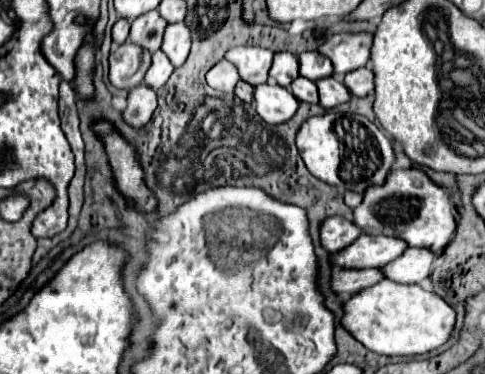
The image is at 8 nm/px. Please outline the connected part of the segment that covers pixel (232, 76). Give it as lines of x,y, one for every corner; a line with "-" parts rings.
220,60
220,62
218,62
214,68
210,68
208,74
206,74
206,82
208,82
214,90
220,90
220,92
224,92
224,94
232,94
238,80
240,80
238,68
232,66
232,62
228,62
228,60

